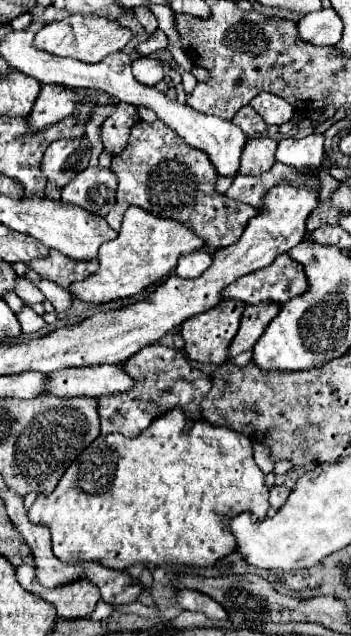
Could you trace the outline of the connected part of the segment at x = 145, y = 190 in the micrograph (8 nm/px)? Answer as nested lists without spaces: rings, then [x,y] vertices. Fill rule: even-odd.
[[[156,119],[154,123],[138,121],[132,127],[130,141],[124,151],[112,157],[110,169],[118,177],[118,201],[116,207],[106,215],[106,221],[114,231],[120,229],[124,211],[134,203],[136,207],[156,217],[186,223],[200,239],[204,239],[206,247],[218,251],[226,245],[236,243],[246,223],[252,217],[260,215],[260,209],[248,207],[246,203],[228,199],[224,193],[218,193],[218,171],[212,167],[208,155],[186,145],[186,141],[160,119]]]

